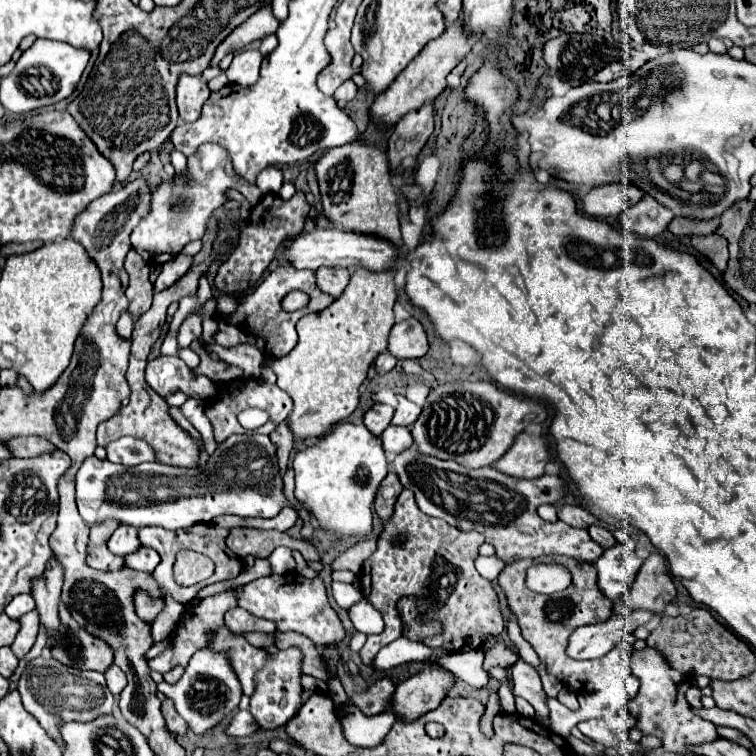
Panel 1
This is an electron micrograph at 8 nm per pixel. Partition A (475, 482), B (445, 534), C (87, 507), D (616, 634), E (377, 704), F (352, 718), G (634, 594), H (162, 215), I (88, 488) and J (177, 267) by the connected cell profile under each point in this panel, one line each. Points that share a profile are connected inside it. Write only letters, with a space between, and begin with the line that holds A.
A
B
C I
D
E
F
G
H
J

